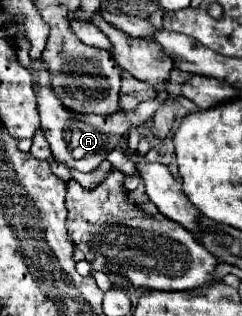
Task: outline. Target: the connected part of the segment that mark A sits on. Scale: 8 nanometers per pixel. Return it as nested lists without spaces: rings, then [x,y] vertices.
[[[42,60],[38,62],[32,62],[32,68],[30,72],[34,76],[38,76],[40,80],[40,88],[36,92],[36,98],[38,98],[38,112],[40,112],[40,118],[42,118],[42,130],[44,130],[44,136],[50,144],[50,150],[52,150],[52,158],[60,164],[64,164],[66,168],[72,168],[72,170],[80,170],[80,172],[92,172],[100,166],[102,160],[106,160],[108,152],[112,152],[114,148],[118,148],[122,136],[128,134],[128,130],[132,126],[142,126],[146,124],[152,114],[156,112],[158,108],[158,102],[166,100],[170,97],[170,94],[163,90],[163,94],[160,94],[160,98],[156,100],[146,100],[142,102],[138,108],[134,108],[132,112],[116,112],[116,114],[110,114],[110,116],[94,116],[94,114],[72,114],[70,110],[66,110],[54,90],[50,90],[50,86],[44,86],[44,78],[50,76],[50,72],[44,68]]]

